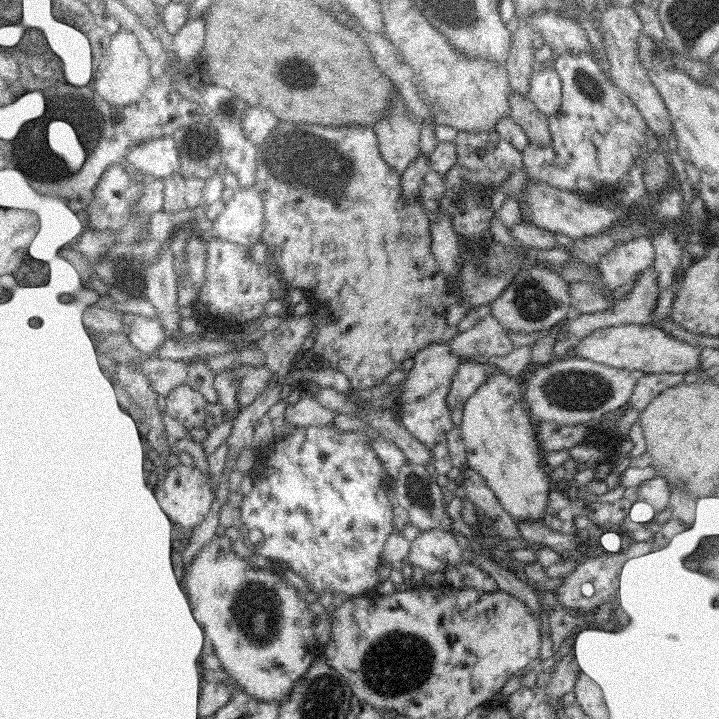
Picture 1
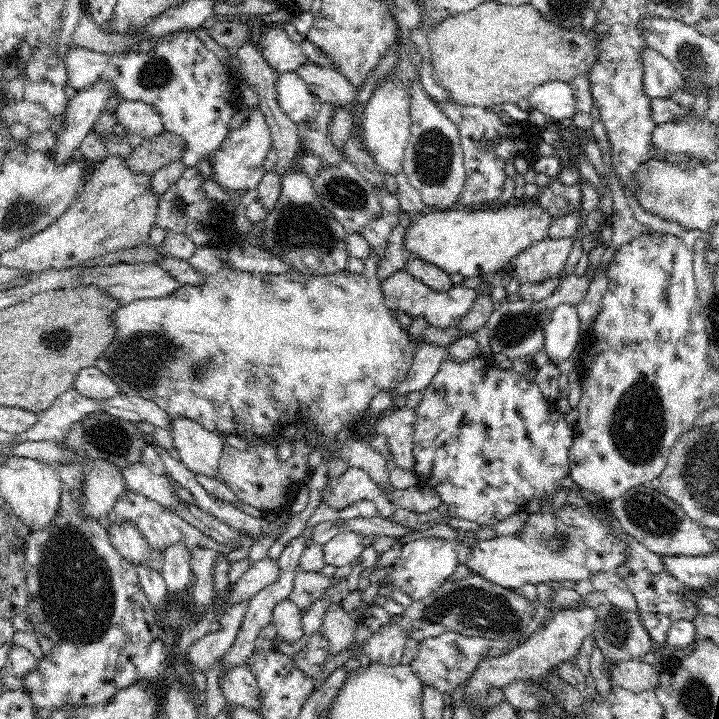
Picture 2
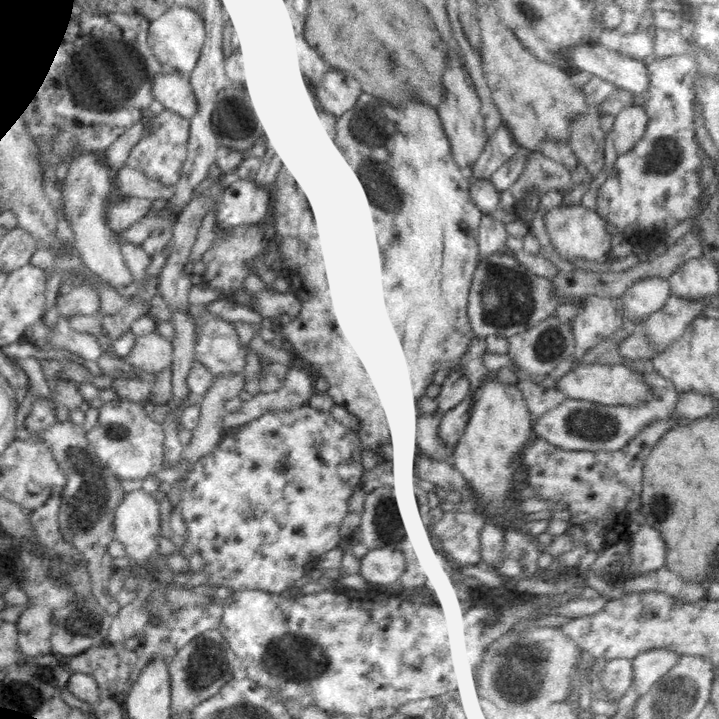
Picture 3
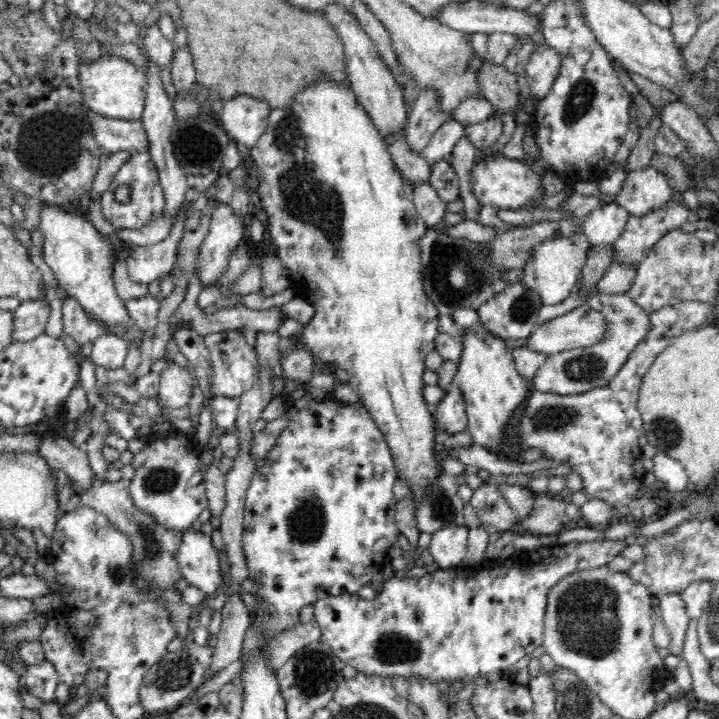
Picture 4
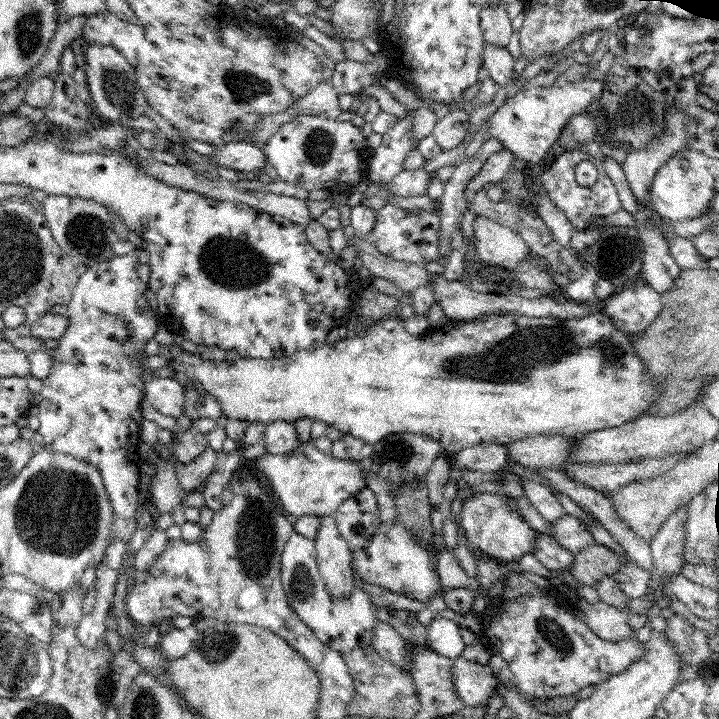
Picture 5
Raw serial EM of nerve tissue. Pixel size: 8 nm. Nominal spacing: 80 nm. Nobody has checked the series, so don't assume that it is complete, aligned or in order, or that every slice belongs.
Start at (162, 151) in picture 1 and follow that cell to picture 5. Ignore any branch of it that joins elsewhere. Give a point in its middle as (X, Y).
(639, 168)

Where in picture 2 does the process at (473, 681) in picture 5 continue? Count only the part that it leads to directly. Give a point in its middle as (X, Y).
(281, 52)

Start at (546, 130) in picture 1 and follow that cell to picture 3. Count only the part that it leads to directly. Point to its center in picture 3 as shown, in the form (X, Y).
(587, 139)

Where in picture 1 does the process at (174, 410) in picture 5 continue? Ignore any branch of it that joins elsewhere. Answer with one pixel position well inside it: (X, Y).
(438, 550)

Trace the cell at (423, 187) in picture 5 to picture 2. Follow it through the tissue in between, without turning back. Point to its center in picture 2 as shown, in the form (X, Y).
(347, 546)

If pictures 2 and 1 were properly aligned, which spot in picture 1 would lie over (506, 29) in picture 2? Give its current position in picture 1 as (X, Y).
(718, 430)

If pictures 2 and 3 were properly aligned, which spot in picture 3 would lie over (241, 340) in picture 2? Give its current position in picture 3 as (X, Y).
(415, 232)

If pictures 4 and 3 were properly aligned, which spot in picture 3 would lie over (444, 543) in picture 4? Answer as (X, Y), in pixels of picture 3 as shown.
(382, 562)

